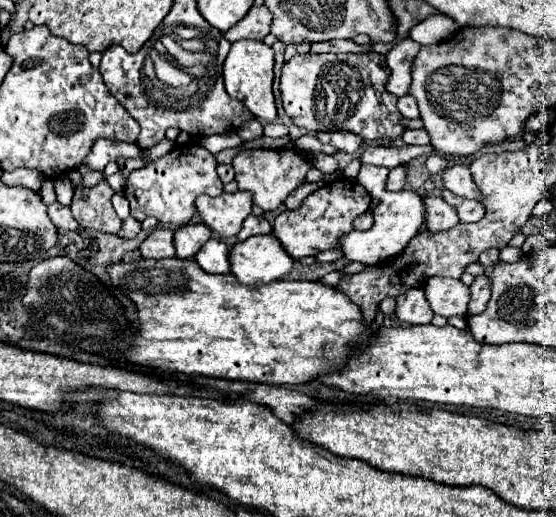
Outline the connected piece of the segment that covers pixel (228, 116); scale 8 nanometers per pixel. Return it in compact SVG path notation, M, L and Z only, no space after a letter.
M216 34L218 48L218 84L204 84L202 80L192 80L192 84L184 88L170 88L164 86L160 80L156 80L156 74L152 72L152 62L146 46L136 52L128 54L122 46L110 46L104 50L104 58L100 64L100 74L104 78L104 84L110 88L112 96L130 112L130 116L140 124L140 136L138 146L140 148L152 148L164 138L164 130L178 128L192 136L210 136L210 134L228 134L236 132L242 124L252 120L254 116L244 108L244 104L232 100L224 90L222 80L222 64L226 58L226 52L230 48L230 42Z

